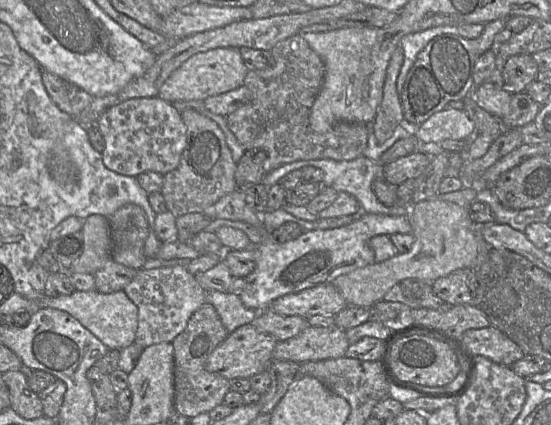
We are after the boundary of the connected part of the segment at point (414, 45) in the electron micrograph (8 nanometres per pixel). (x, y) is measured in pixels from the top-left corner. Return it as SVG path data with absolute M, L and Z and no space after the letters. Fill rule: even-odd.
M441 25L441 26L436 26L432 28L428 28L426 30L420 31L420 32L415 32L415 33L410 33L405 36L403 36L399 42L399 45L402 47L403 52L404 52L404 60L403 64L401 66L401 69L399 71L399 75L397 77L397 91L399 92L400 95L400 101L401 101L401 92L403 89L403 85L406 79L406 76L414 64L416 57L418 53L435 37L443 35L443 34L454 34L454 35L459 35L458 30L455 26L451 25Z

